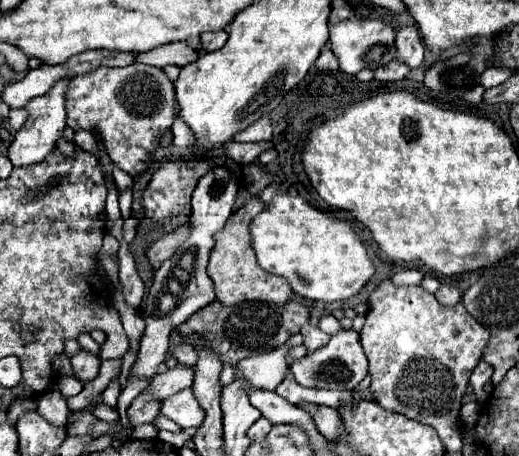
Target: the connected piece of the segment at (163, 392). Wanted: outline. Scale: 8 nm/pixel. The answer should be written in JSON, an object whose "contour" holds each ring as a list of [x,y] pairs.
{"contour":[[[178,364],[164,374],[156,374],[146,390],[154,392],[160,400],[166,400],[170,394],[176,394],[182,388],[190,388],[192,380],[194,380],[194,368]]]}

